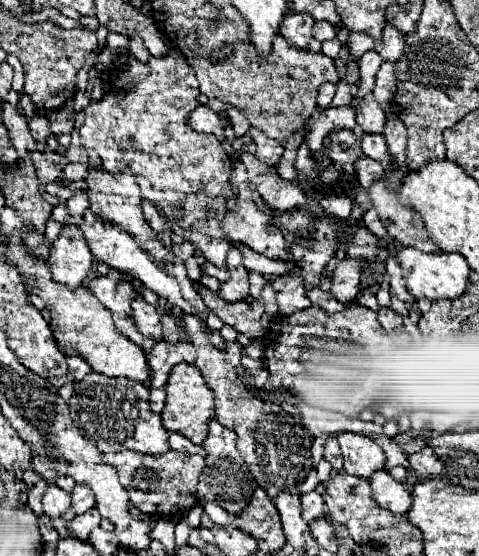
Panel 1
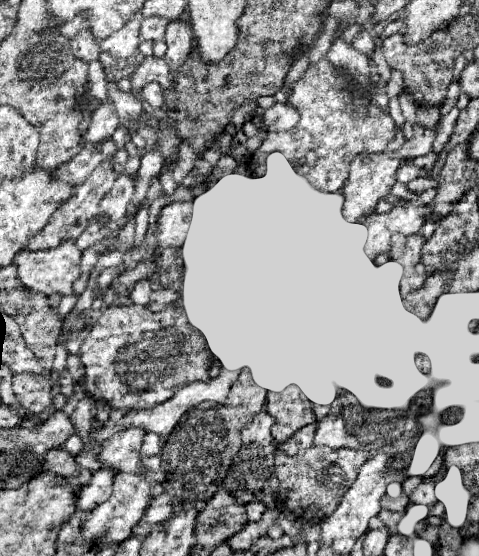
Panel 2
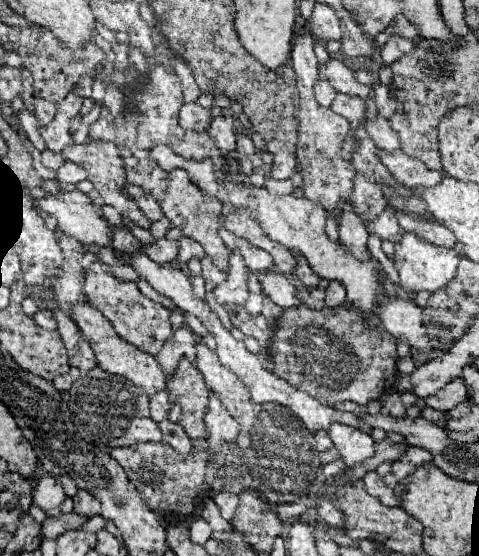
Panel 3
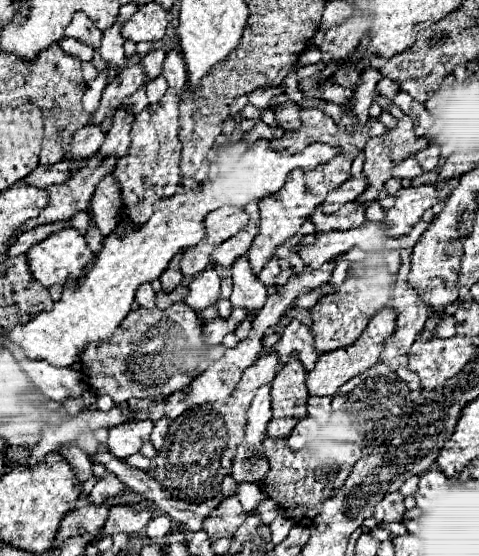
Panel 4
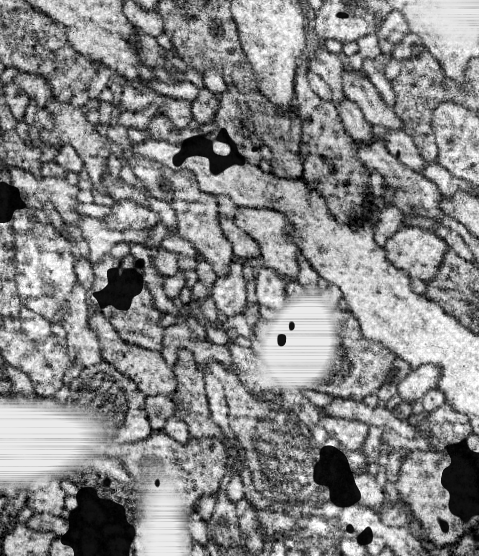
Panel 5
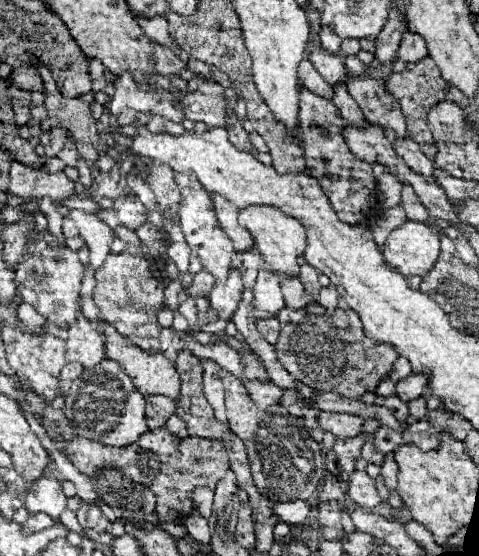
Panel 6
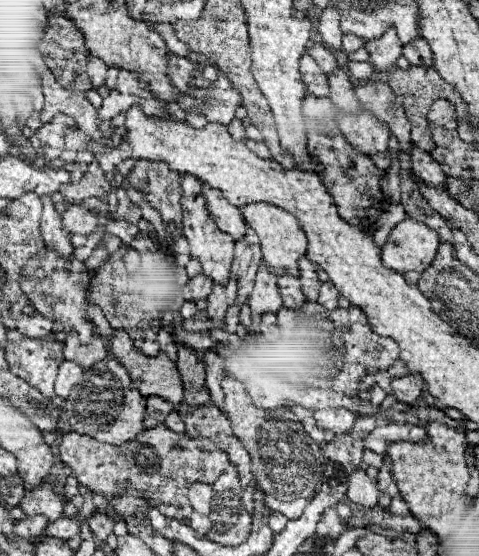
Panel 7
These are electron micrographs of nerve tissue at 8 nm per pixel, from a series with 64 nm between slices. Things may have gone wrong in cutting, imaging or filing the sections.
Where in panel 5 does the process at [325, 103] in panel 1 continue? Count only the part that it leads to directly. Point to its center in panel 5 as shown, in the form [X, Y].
[318, 85]

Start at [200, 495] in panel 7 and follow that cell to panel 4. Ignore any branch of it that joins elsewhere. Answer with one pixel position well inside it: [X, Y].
[268, 510]

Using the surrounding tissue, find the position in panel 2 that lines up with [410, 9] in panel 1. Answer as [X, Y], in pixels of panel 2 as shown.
[68, 9]

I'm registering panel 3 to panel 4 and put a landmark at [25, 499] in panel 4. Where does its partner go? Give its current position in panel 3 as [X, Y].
[453, 499]

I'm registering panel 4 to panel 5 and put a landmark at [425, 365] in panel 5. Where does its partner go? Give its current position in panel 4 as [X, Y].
[53, 365]

